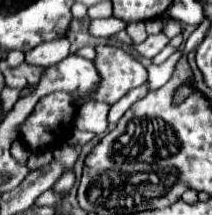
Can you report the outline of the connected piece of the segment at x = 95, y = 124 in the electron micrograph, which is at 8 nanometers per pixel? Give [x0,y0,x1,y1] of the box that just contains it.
[74,101,110,135]

